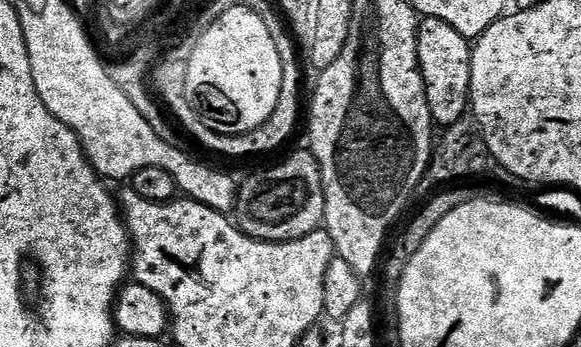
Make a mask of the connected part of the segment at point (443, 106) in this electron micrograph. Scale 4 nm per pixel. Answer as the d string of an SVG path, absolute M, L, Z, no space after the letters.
M423 18L417 34L417 58L423 75L425 94L429 102L432 121L436 125L456 124L469 112L471 98L471 50L472 41L466 40L449 22L437 18Z

